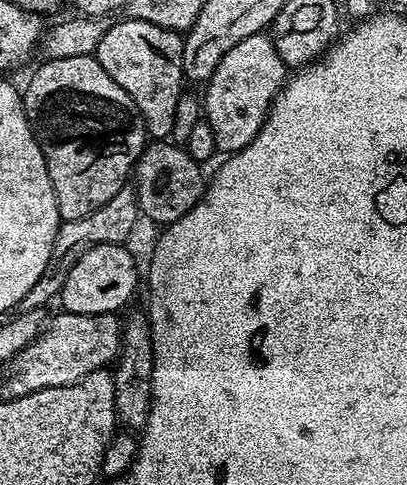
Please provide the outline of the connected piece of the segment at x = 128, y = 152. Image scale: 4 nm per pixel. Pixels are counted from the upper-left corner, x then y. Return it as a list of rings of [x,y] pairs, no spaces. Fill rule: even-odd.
[[[98,56],[53,58],[42,63],[21,93],[25,115],[45,155],[60,218],[81,219],[109,203],[128,184],[149,134],[141,111],[101,67]]]

